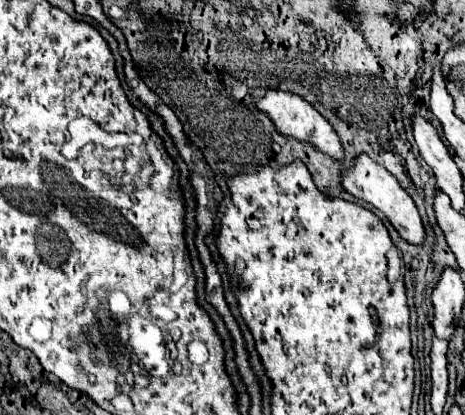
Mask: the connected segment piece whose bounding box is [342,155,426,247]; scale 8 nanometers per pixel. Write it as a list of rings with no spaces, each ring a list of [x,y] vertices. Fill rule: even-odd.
[[[358,155],[356,157],[356,165],[350,171],[344,171],[342,175],[342,185],[348,193],[352,193],[356,199],[362,199],[366,203],[370,203],[372,207],[376,207],[378,211],[382,211],[382,215],[392,223],[392,227],[400,233],[400,237],[414,245],[414,247],[422,247],[424,239],[426,239],[426,231],[420,219],[420,213],[412,201],[412,197],[400,187],[398,179],[394,175],[390,175],[384,167],[376,165],[370,157],[366,155]]]

